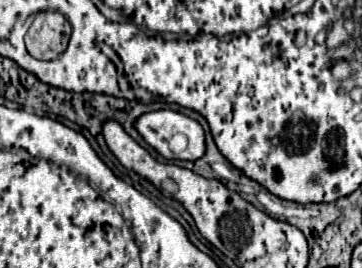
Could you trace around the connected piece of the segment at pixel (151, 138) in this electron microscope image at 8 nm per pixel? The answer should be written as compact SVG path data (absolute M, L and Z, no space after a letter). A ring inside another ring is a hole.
M157 110L143 114L135 122L135 126L145 142L169 160L199 160L201 156L205 156L205 132L197 120L191 120L185 114L173 110ZM175 134L185 134L189 140L189 146L179 154L171 152L169 148L169 140Z

